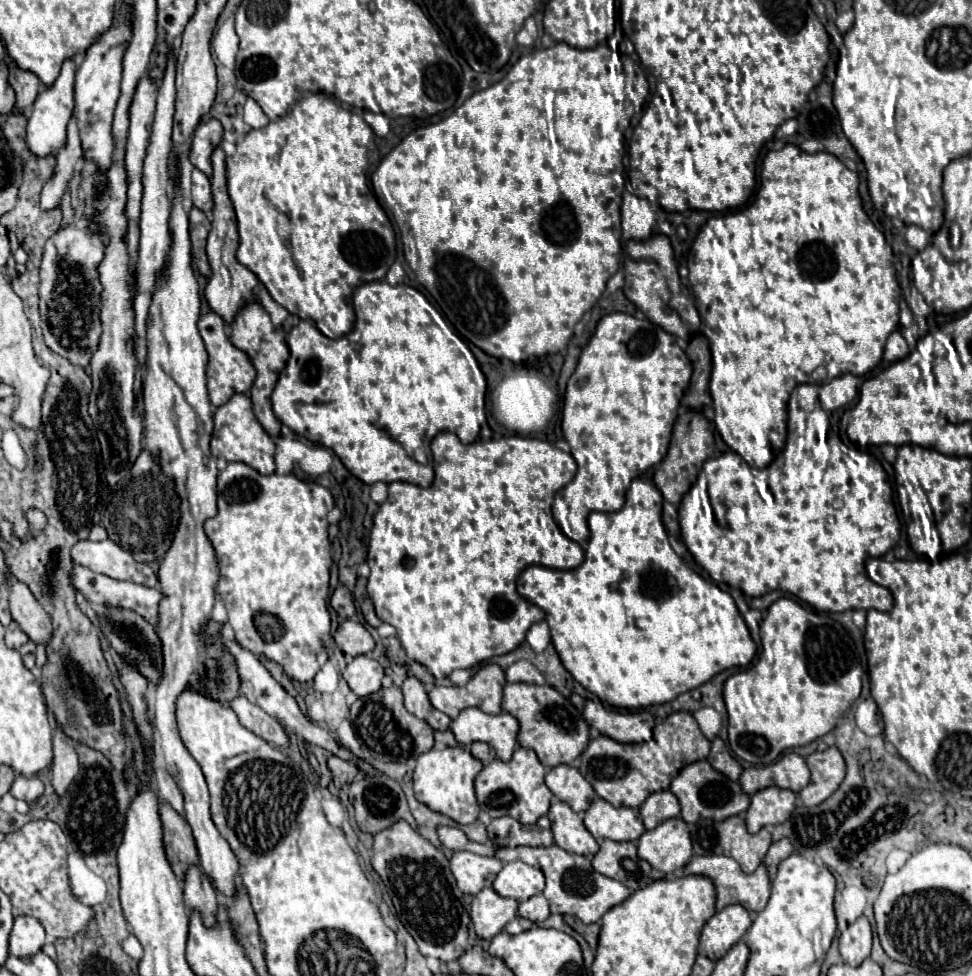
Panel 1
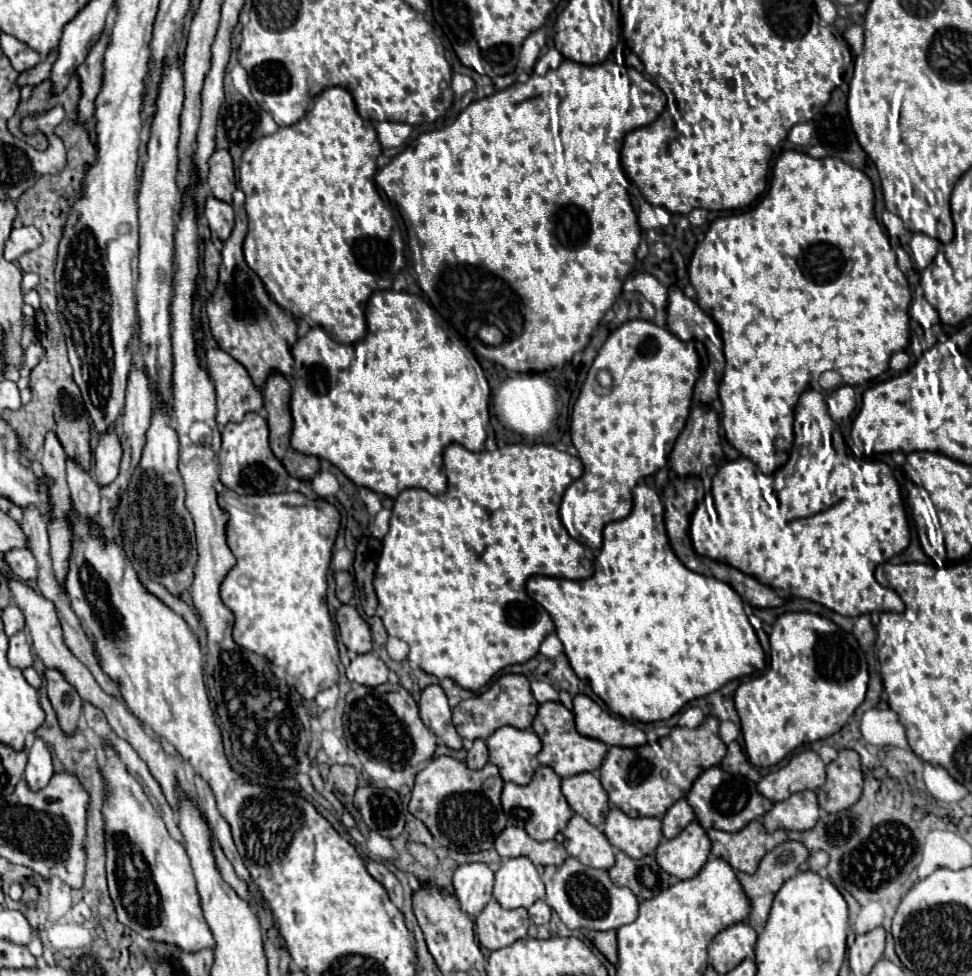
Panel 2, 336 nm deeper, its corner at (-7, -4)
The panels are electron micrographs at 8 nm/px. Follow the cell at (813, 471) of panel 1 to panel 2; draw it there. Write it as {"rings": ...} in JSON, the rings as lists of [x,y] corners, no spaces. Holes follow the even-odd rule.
{"rings":[[[813,388],[799,398],[794,413],[793,450],[783,468],[765,475],[751,460],[737,458],[717,470],[713,476],[713,488],[691,515],[693,548],[699,556],[729,564],[777,590],[789,590],[793,596],[819,602],[841,616],[861,616],[877,608],[879,612],[903,612],[905,604],[899,594],[891,588],[883,588],[873,576],[881,562],[903,552],[910,543],[900,487],[887,464],[864,460],[861,467],[843,438],[837,437],[840,422],[831,420],[825,400],[827,396]]]}

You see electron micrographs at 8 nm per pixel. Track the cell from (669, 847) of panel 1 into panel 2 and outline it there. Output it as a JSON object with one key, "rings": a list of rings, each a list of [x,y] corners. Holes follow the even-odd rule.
{"rings":[[[693,822],[691,834],[683,830],[673,840],[661,840],[655,858],[667,874],[677,876],[679,880],[687,880],[697,876],[701,866],[707,862],[709,852],[711,840],[707,838],[699,822]]]}

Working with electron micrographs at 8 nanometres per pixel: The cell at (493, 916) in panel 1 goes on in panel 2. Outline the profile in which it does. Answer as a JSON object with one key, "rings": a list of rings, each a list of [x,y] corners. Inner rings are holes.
{"rings":[[[491,900],[477,914],[475,926],[477,926],[479,942],[487,950],[499,950],[527,936],[529,916],[525,908],[503,910],[495,900]]]}

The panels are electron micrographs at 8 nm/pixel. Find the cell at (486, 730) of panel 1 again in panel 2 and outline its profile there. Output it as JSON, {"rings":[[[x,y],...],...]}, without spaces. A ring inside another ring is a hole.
{"rings":[[[503,726],[487,738],[489,762],[495,764],[505,782],[529,784],[537,768],[537,754],[541,752],[541,740],[533,730],[517,730]]]}

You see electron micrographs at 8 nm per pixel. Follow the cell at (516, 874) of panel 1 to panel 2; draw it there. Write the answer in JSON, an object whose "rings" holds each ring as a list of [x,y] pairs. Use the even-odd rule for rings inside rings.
{"rings":[[[525,856],[509,858],[495,872],[493,898],[507,910],[529,908],[535,900],[545,898],[545,886],[533,862]]]}

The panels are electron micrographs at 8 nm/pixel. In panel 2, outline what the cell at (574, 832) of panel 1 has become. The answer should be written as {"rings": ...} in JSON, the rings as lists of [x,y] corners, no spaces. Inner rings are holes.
{"rings":[[[575,814],[569,820],[567,828],[563,830],[563,836],[565,836],[563,842],[565,850],[581,864],[591,868],[603,868],[603,870],[609,870],[615,864],[613,846],[609,844],[607,836],[599,828],[591,826],[579,814]]]}

